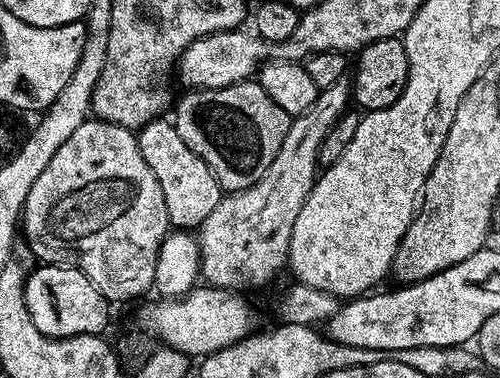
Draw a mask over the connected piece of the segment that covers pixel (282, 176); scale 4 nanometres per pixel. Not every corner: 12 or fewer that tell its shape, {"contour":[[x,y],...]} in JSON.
{"contour":[[345,80],[291,120],[272,167],[227,192],[197,238],[207,286],[287,268]]}

